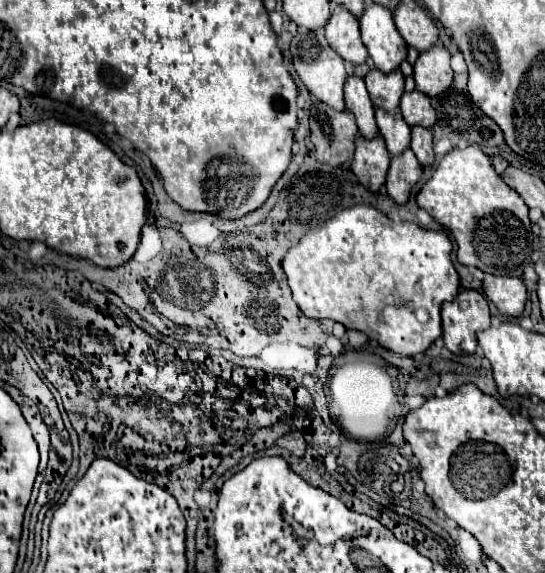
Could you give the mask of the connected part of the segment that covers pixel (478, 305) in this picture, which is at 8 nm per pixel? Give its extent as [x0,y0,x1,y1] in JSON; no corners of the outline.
[443,287,489,353]

